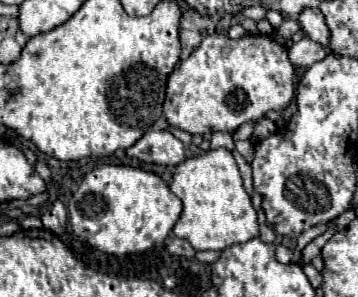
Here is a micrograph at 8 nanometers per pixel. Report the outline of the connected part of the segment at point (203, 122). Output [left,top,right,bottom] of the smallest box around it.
[164,34,296,134]

